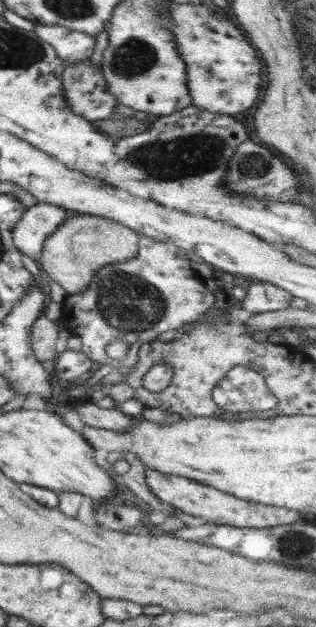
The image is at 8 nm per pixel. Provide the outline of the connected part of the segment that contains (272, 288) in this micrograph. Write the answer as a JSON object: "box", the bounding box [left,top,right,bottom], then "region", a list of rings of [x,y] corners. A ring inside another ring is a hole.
{"box":[238,281,292,313],"region":[[[253,281],[246,297],[238,305],[250,313],[278,311],[290,307],[292,303],[290,292],[266,281]]]}

